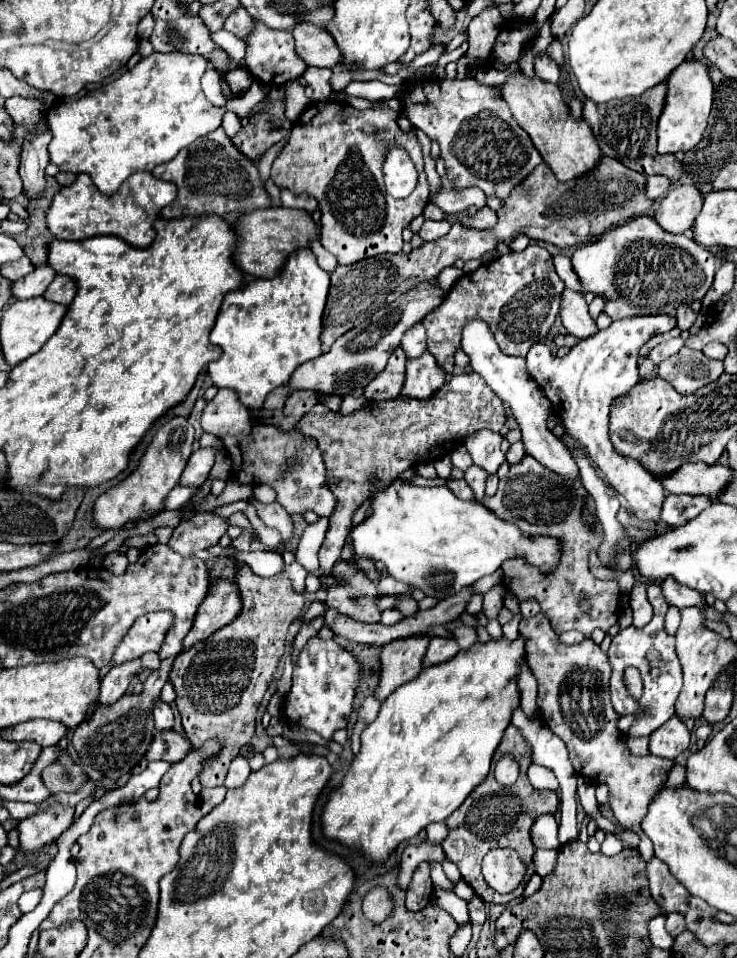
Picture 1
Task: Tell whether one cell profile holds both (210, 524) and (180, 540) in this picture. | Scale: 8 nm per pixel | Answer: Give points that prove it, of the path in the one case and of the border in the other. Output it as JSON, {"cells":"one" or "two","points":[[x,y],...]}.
{"cells":"one","points":[[196,535]]}

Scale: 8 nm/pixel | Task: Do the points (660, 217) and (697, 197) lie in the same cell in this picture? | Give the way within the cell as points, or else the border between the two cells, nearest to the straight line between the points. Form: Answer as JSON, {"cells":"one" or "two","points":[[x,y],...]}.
{"cells":"one","points":[[669,212]]}

